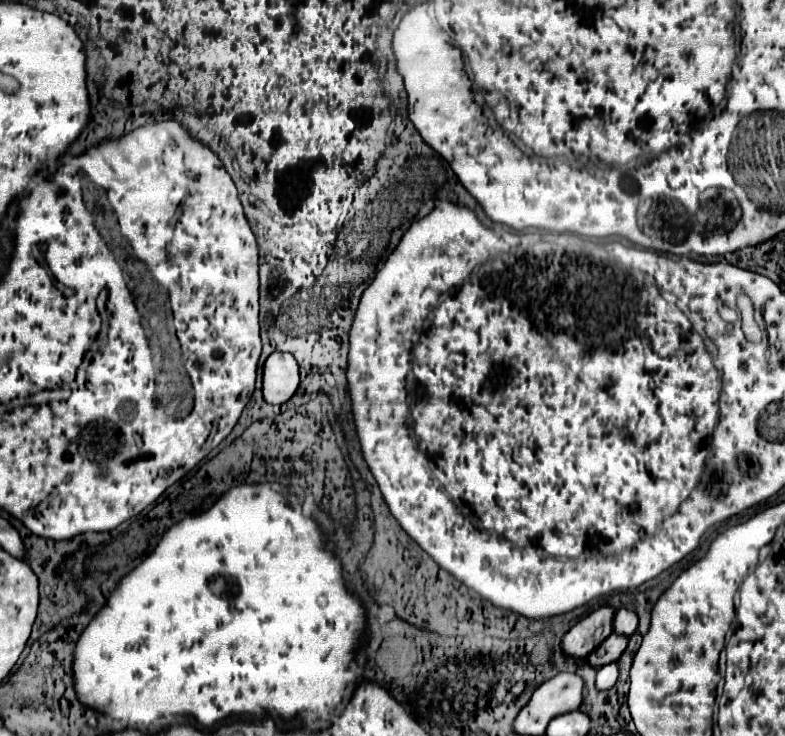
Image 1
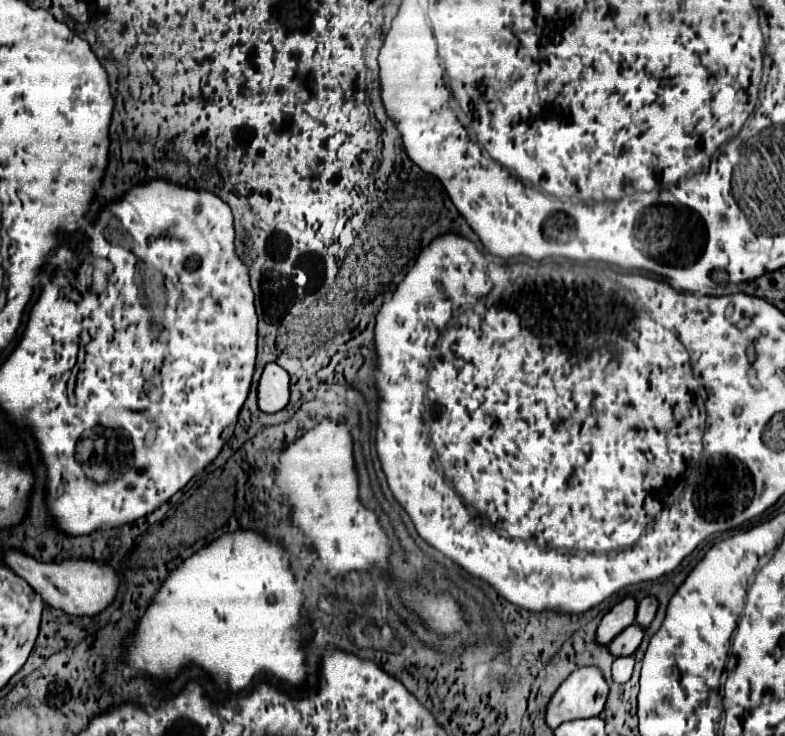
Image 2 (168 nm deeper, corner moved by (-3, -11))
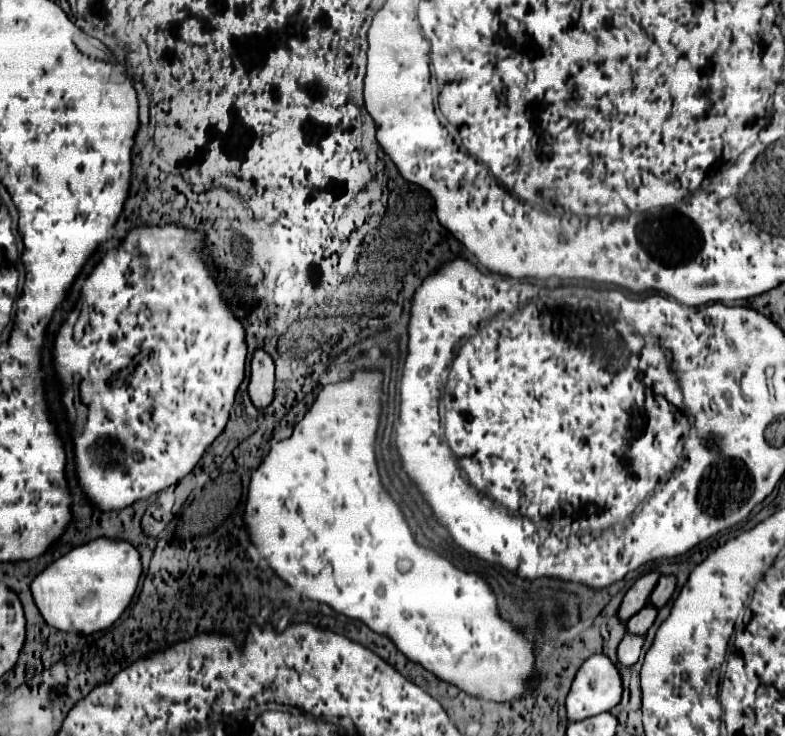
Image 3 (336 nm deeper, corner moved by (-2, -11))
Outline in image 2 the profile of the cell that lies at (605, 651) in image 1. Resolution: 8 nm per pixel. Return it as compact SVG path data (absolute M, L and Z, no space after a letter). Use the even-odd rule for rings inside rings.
M630 625L628 629L624 629L624 631L608 645L608 649L610 649L610 653L612 653L614 657L630 657L630 655L636 653L642 637L644 637L644 631L642 631L640 627Z

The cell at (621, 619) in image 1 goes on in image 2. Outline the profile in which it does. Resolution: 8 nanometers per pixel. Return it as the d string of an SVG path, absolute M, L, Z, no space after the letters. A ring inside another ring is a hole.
M644 597L640 603L638 603L638 611L636 611L636 625L646 629L654 615L656 615L656 607L658 607L658 601L654 597Z

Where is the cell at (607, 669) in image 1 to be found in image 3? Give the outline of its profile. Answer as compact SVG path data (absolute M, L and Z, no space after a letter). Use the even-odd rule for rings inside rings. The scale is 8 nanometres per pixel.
M625 633L625 637L619 643L619 649L617 649L619 663L621 665L633 665L639 659L639 653L641 653L643 643L645 643L645 637L643 635Z

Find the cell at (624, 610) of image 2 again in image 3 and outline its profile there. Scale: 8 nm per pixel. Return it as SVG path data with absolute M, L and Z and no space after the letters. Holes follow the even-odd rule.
M647 573L643 575L641 579L635 581L635 585L627 591L623 603L621 603L621 609L619 609L619 619L627 621L631 615L635 615L639 609L643 609L649 601L649 595L651 591L655 589L657 581L659 581L659 573Z

